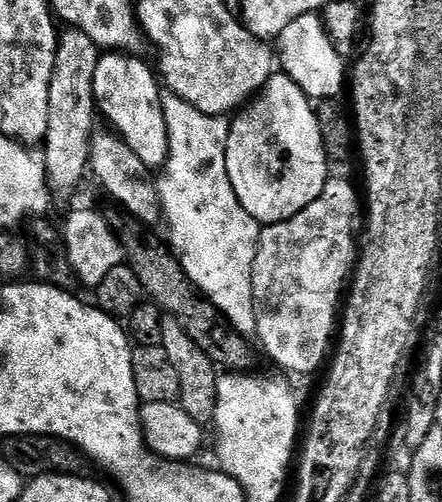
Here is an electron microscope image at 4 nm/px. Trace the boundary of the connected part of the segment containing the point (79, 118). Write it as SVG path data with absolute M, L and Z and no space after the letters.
M67 28L65 32L58 38L48 95L48 131L44 142L46 180L51 190L58 192L59 189L62 193L76 188L82 176L87 176L90 167L90 139L96 127L94 75L100 56L98 46L88 39L88 35L84 35L84 31Z

